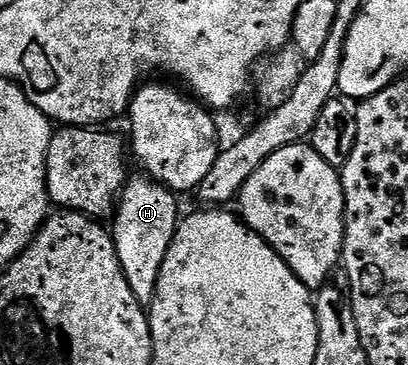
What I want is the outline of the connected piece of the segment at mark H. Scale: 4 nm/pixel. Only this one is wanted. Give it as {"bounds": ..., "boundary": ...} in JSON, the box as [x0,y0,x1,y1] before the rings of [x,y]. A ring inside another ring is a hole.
{"bounds":[111,177,178,305],"boundary":[[[148,177],[130,178],[121,188],[117,210],[111,219],[111,234],[121,268],[127,277],[127,285],[131,285],[135,297],[142,305],[153,302],[161,266],[177,232],[177,199],[178,196],[169,188]]]}

